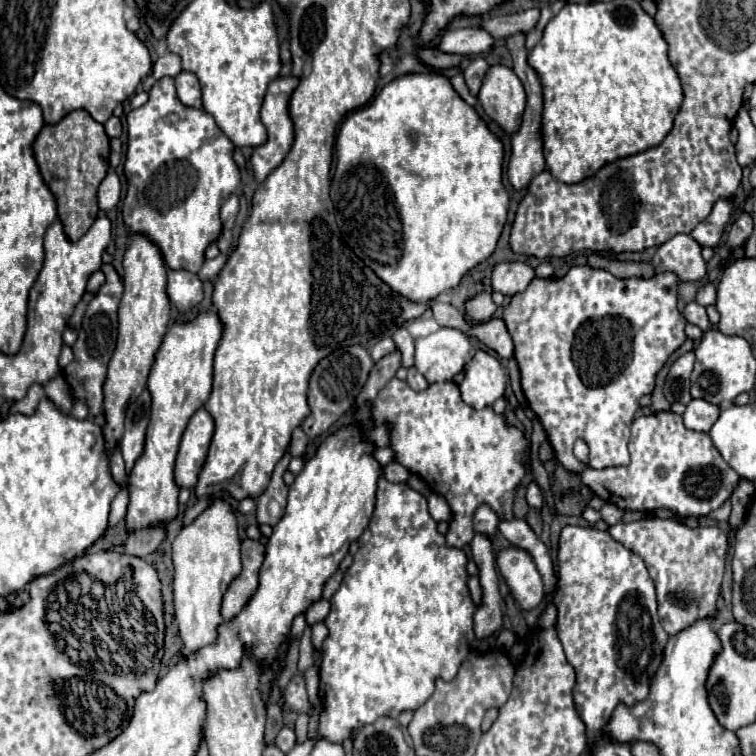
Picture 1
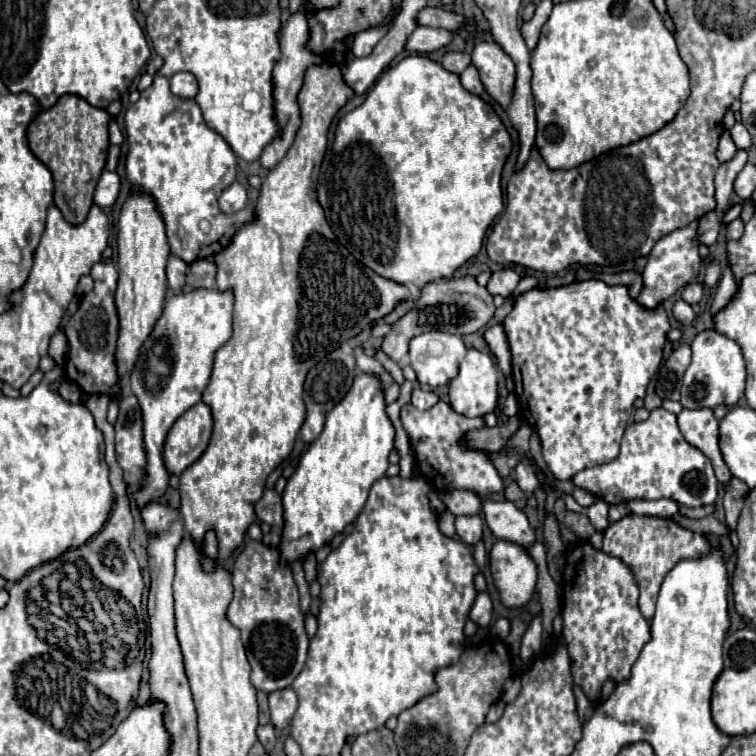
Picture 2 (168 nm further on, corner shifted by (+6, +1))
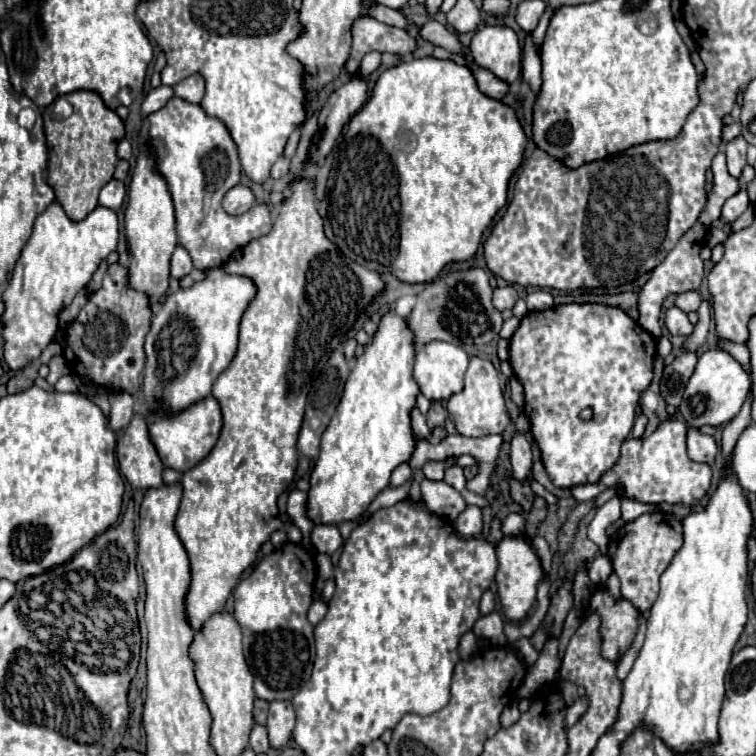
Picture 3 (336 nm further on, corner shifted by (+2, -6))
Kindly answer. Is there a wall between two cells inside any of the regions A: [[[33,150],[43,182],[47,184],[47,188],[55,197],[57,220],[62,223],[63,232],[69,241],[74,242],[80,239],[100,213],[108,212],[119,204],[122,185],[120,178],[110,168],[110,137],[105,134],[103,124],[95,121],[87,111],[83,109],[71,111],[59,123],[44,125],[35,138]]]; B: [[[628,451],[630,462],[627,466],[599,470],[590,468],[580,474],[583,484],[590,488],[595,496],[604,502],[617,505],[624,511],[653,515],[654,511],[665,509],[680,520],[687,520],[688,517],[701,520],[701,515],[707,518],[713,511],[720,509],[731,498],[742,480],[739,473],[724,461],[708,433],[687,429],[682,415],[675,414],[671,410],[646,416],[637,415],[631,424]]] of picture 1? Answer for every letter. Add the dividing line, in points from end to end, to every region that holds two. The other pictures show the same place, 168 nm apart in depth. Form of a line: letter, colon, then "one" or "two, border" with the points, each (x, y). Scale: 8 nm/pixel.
A: two, border (110, 168), (99, 183), (96, 192), (97, 205), (100, 212)
B: one

